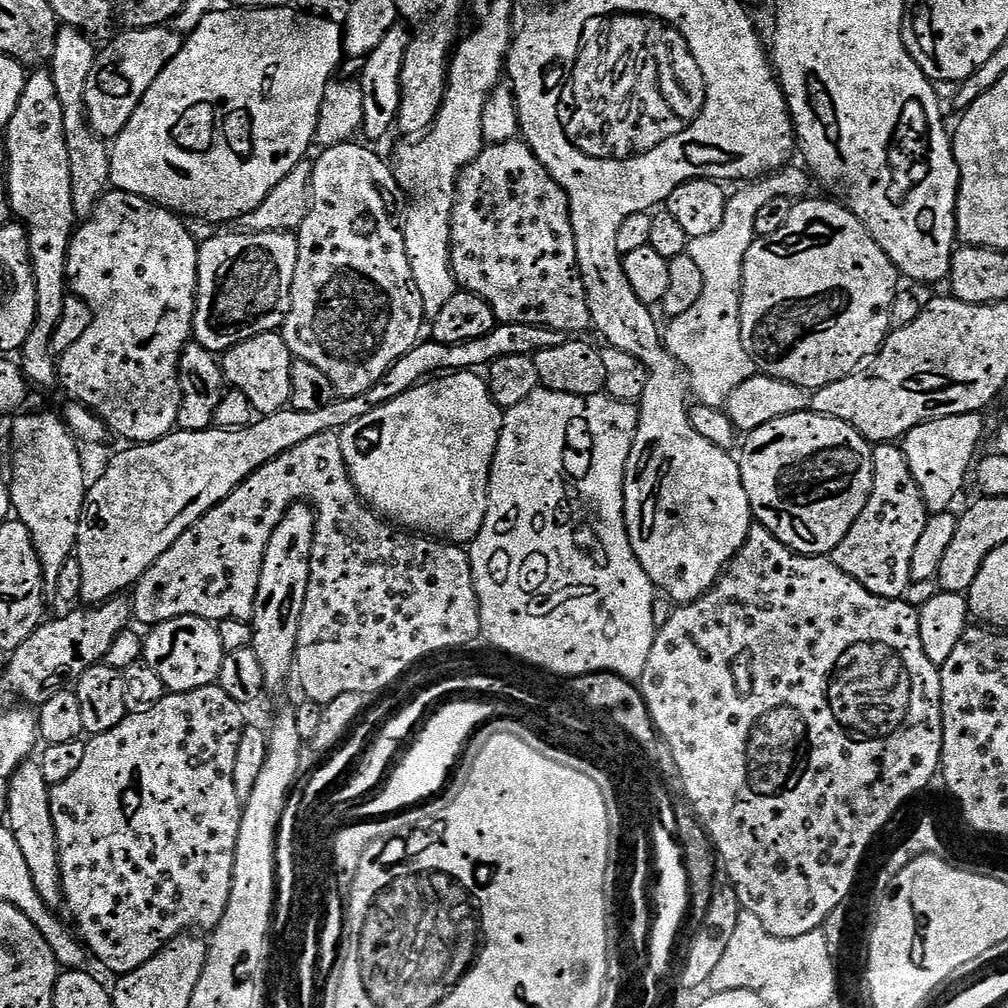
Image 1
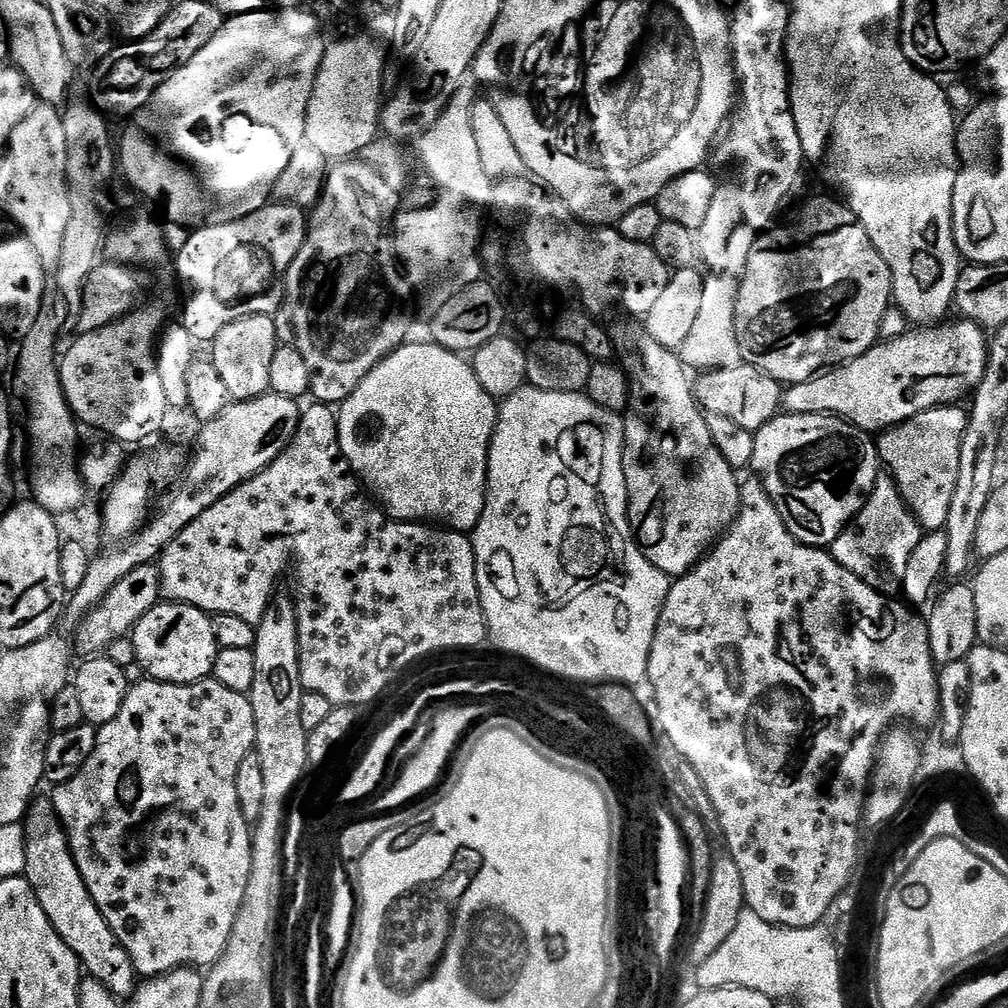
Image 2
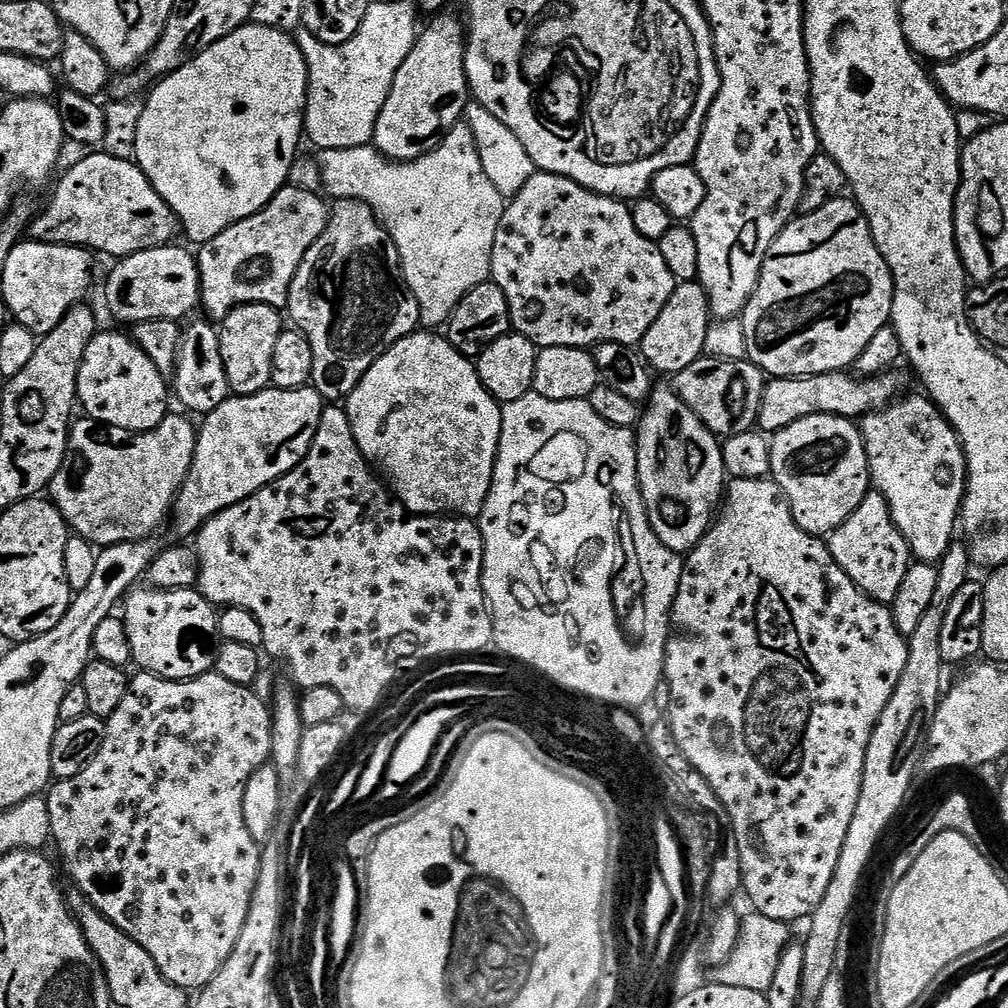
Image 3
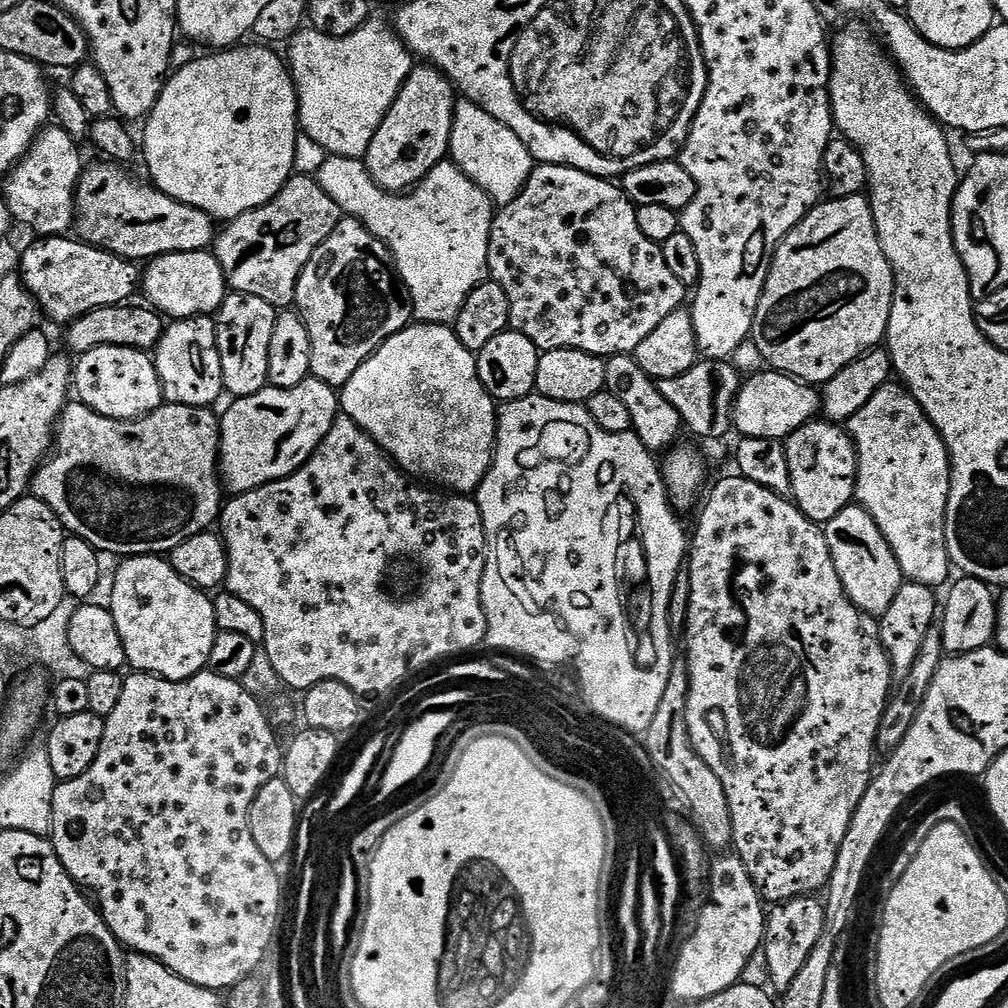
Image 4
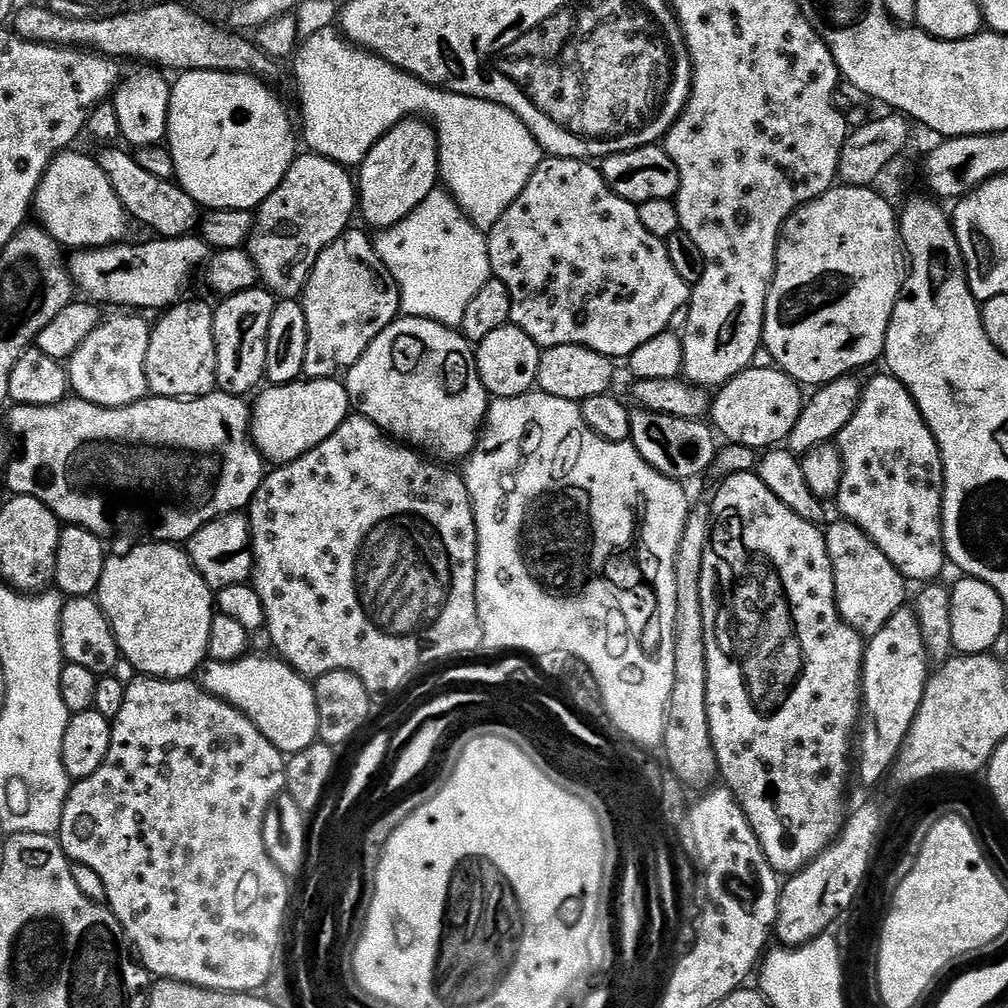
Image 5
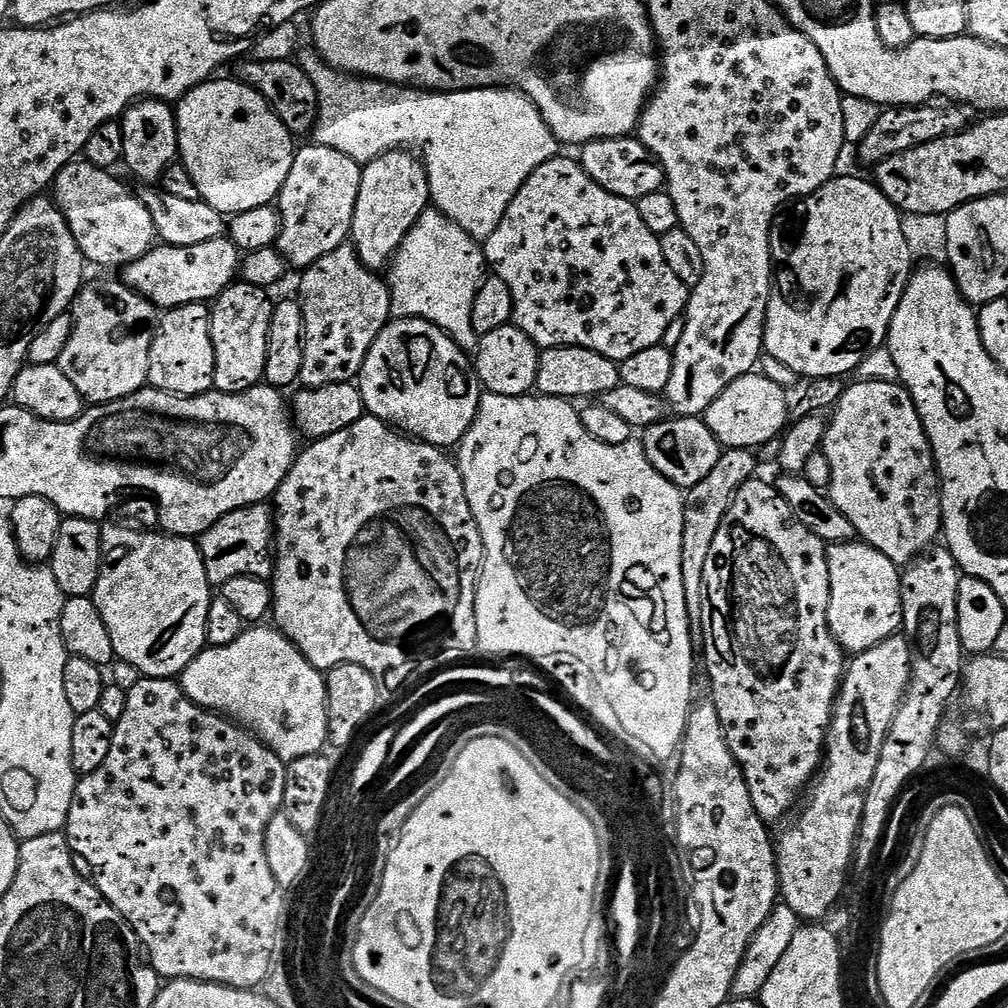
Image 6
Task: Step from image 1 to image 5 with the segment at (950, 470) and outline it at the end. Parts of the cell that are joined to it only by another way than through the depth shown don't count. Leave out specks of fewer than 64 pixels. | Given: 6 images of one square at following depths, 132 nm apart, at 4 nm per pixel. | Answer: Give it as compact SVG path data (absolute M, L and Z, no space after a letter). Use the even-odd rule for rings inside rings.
M891 374L883 375L863 385L858 410L839 434L838 451L844 463L844 473L834 500L840 503L839 515L859 526L872 539L874 546L890 558L905 581L936 582L941 579L946 565L942 458L934 434L926 426L908 387Z

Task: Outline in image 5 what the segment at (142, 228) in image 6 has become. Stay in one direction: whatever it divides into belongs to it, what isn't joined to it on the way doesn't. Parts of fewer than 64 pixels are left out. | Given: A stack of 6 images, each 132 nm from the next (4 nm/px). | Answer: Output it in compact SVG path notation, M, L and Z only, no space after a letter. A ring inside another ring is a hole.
M77 150L57 152L48 163L44 177L34 197L34 216L37 216L39 227L43 228L57 245L68 250L87 250L89 248L106 248L125 239L124 231L130 225L122 202L118 202L118 194L114 194L114 186L110 186L110 178L100 169L99 163Z

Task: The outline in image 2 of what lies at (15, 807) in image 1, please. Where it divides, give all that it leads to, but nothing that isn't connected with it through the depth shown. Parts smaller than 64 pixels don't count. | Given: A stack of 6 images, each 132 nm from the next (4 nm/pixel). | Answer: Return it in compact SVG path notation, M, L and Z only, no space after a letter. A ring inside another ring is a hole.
M33 799L32 805L28 808L28 815L22 821L24 837L26 838L26 870L24 876L29 886L32 887L32 892L38 898L42 910L46 910L46 918L50 918L50 926L54 926L54 930L62 938L62 942L66 942L66 946L70 946L70 950L74 950L83 971L91 979L102 982L102 986L110 989L113 996L127 998L136 991L138 983L138 973L135 966L132 965L130 954L126 954L126 950L110 930L106 918L102 918L98 906L90 898L90 890L74 862L72 847L68 844L68 833L65 832L64 823L61 822L60 815L56 813L56 808L52 805L51 799L40 799Z

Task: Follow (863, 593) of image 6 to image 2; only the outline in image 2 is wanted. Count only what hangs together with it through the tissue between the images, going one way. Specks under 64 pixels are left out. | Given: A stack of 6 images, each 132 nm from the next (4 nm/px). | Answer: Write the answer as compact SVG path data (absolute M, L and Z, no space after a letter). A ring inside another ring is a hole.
M882 474L874 482L874 490L868 495L862 510L844 527L842 534L838 534L830 551L843 568L865 580L871 588L885 594L896 594L900 592L900 583L906 574L910 554L914 554L914 546L918 546L921 535L920 523L908 509L898 486L891 476Z

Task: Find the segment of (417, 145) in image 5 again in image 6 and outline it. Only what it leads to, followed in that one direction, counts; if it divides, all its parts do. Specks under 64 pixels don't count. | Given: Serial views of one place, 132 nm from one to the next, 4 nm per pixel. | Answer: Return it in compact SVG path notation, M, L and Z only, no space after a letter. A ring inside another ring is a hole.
M411 151L384 152L363 165L350 243L365 267L383 269L429 204L428 177L424 175L423 164Z

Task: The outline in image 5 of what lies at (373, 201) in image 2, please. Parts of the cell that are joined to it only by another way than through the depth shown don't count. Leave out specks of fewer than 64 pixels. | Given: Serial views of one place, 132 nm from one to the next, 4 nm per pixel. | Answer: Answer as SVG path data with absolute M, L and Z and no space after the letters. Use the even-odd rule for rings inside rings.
M356 226L349 227L318 258L312 267L312 273L308 275L308 281L304 284L302 303L306 314L306 362L304 363L304 376L309 380L327 380L337 374L347 373L362 358L362 354L401 315L400 288L396 285L396 279L390 274L390 270L382 262L382 258L376 252L373 237L367 231L359 232Z

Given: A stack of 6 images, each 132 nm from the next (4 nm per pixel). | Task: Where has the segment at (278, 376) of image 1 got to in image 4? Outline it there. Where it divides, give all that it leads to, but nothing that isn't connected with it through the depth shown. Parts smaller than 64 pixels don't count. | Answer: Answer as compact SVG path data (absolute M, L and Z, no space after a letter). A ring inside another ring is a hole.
M232 292L225 295L220 311L215 313L218 358L222 358L224 391L229 397L239 398L258 394L268 384L268 359L270 337L274 334L274 322L278 309L254 294Z

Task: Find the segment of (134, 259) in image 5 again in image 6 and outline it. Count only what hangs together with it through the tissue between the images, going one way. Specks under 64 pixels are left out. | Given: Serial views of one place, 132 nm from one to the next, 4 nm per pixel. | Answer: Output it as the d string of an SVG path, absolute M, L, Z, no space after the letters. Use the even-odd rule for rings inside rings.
M227 235L214 238L214 242L202 242L202 246L170 246L161 243L159 246L153 246L142 258L124 265L122 280L133 292L145 296L160 310L187 304L202 304L215 301L217 296L221 296L233 284L240 270L241 259L242 252L236 248L235 243Z

